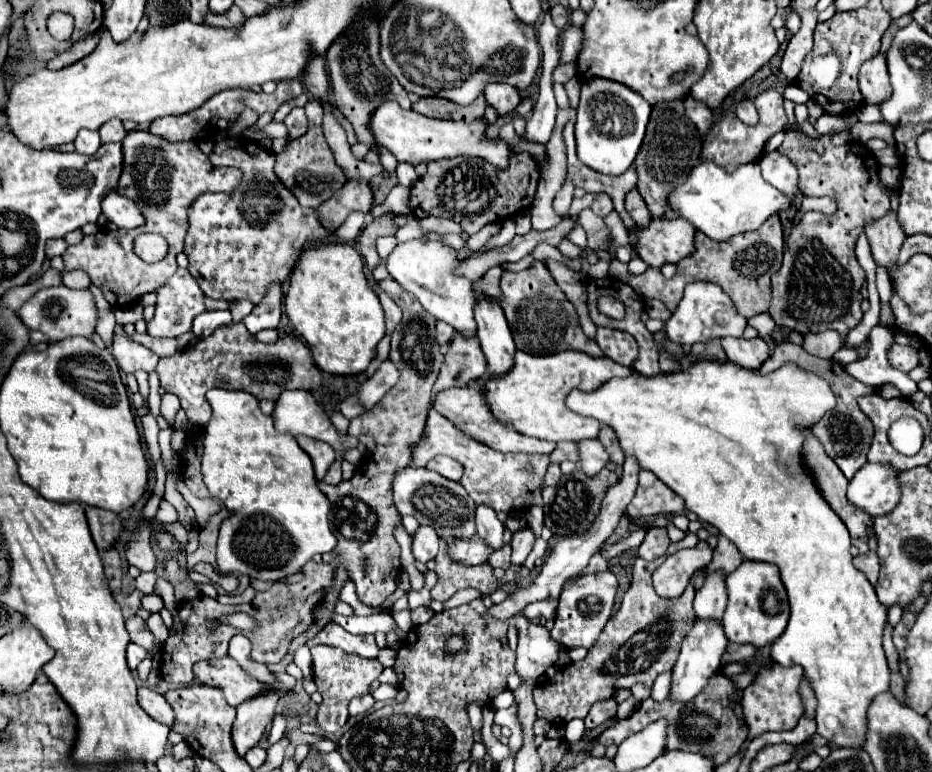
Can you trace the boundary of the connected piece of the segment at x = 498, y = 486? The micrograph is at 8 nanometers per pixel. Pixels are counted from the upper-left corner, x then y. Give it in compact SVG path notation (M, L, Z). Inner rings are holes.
M430 409L426 419L426 437L418 441L412 453L412 467L426 467L426 463L436 455L448 455L464 465L464 475L460 485L468 491L476 505L488 503L494 511L504 511L516 515L532 505L542 505L544 475L550 465L548 455L528 455L528 453L500 453L484 443L474 441L464 435L452 421L442 417L438 411Z

